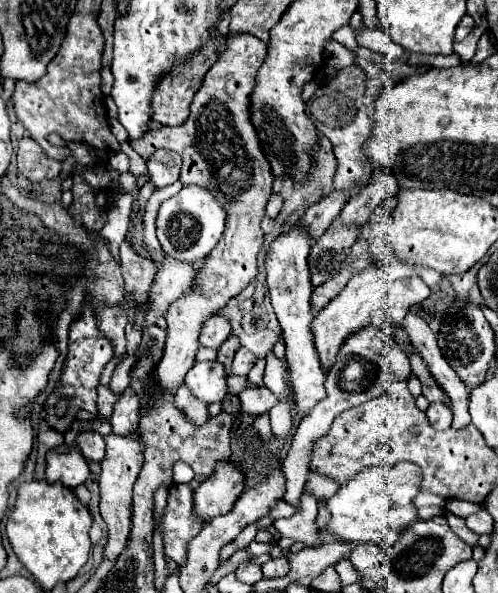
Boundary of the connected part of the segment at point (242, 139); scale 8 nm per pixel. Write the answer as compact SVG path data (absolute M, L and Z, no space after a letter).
M229 34L227 50L207 72L201 90L195 94L187 122L181 126L149 130L143 138L131 142L133 150L145 160L159 148L179 152L183 158L179 180L183 184L199 184L207 188L227 210L225 232L217 248L213 248L205 258L205 266L197 274L197 286L191 294L173 302L165 316L169 324L167 342L163 356L155 366L155 380L167 392L175 392L183 384L187 370L195 364L199 348L197 338L203 322L221 310L229 298L237 296L257 276L257 252L263 244L261 220L265 218L265 206L271 196L273 174L271 166L267 166L263 148L259 146L259 136L251 126L249 96L265 58L267 46L263 46L259 38L251 34Z

